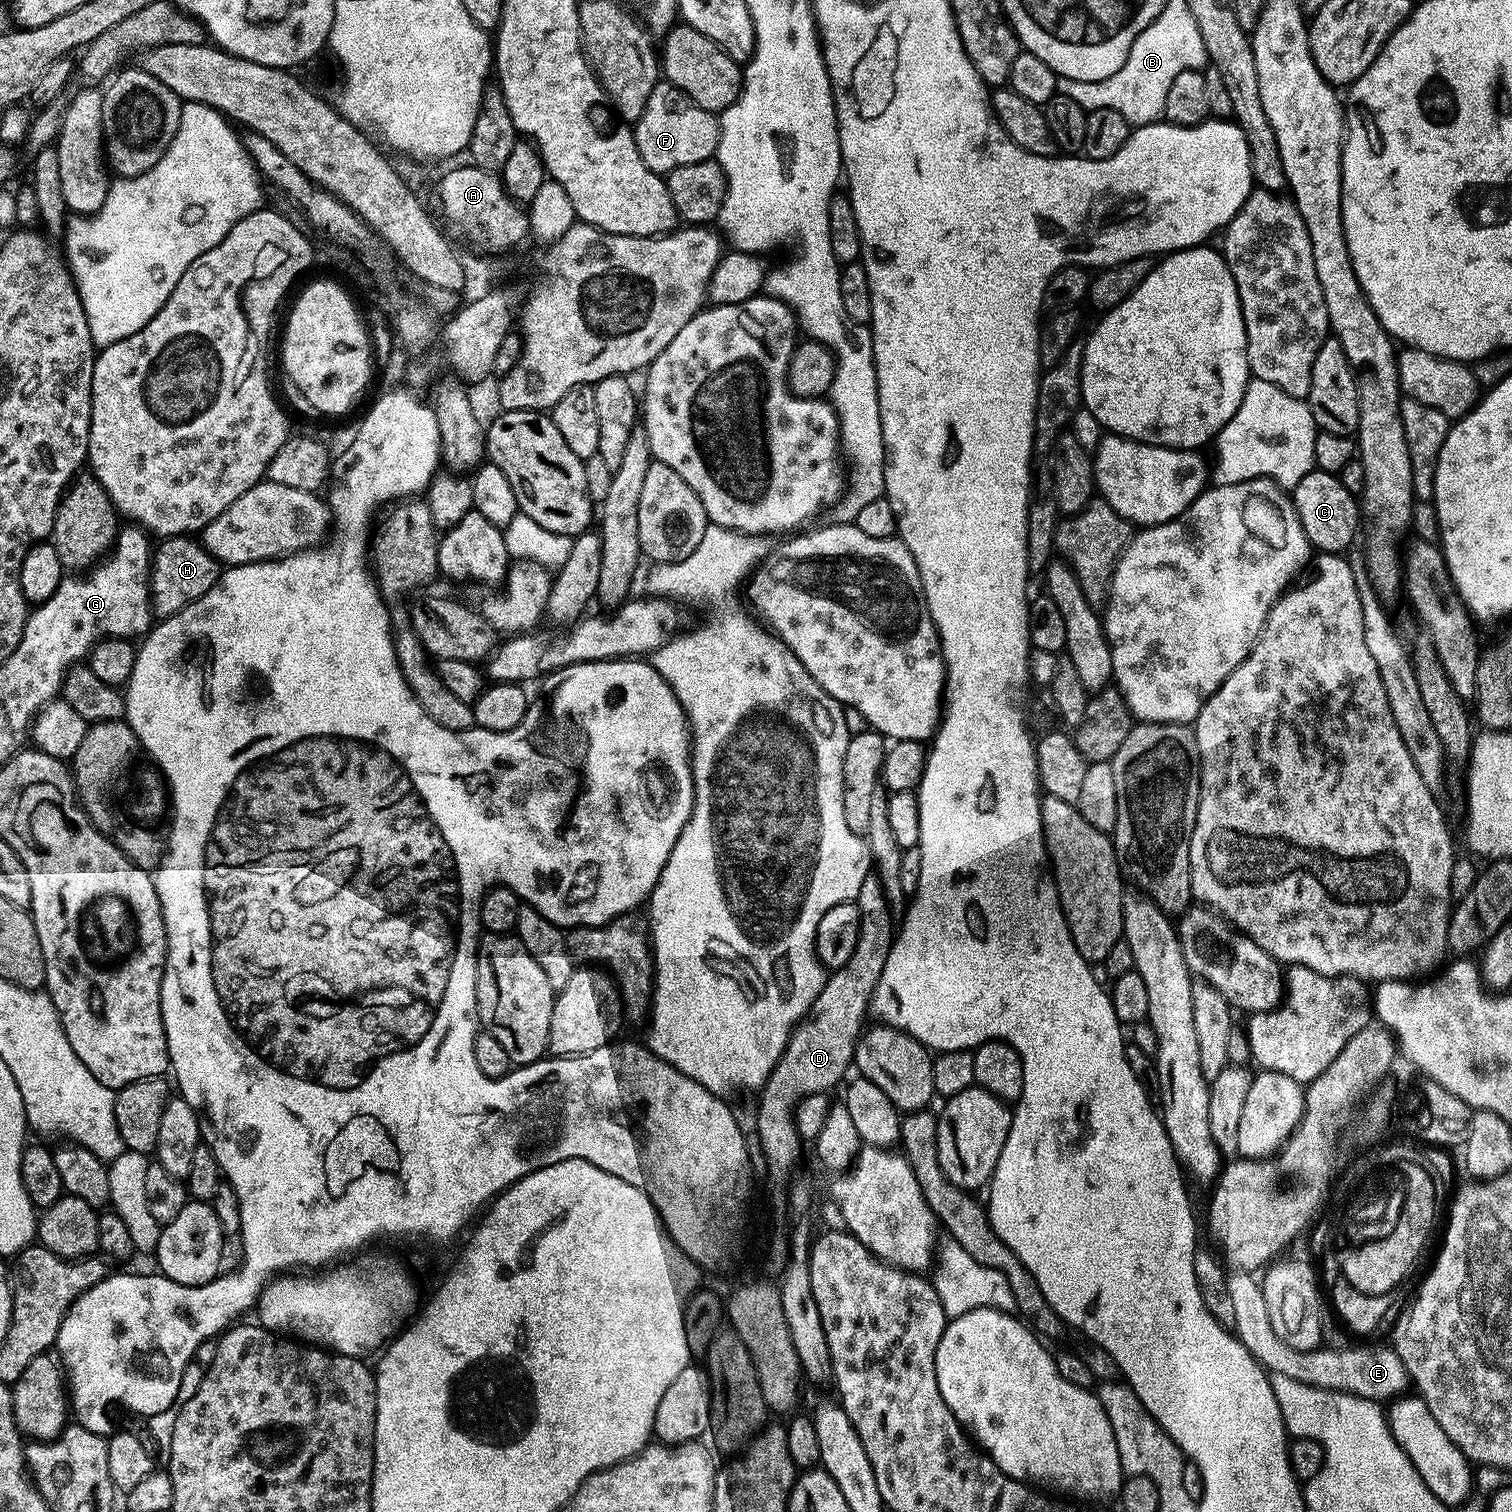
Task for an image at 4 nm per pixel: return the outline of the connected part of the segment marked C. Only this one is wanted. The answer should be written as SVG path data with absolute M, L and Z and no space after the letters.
M1319 470L1310 471L1306 474L1306 478L1302 478L1302 482L1298 482L1296 488L1291 489L1290 495L1298 518L1302 522L1302 530L1317 553L1335 552L1337 554L1344 554L1357 543L1356 531L1359 528L1361 531L1362 528L1362 508L1354 493L1346 490L1346 486L1342 486L1337 473L1321 472Z

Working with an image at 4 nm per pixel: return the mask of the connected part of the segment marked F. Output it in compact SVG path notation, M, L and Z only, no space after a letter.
M658 82L646 102L646 110L634 121L638 154L650 170L661 174L673 172L678 166L690 162L711 160L720 141L720 121L717 113L707 112L682 90L667 82Z

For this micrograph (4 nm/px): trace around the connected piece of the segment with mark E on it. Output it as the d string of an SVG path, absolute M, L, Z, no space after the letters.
M1233 1271L1228 1276L1230 1300L1234 1305L1234 1334L1250 1350L1253 1358L1271 1374L1286 1374L1294 1382L1306 1382L1306 1386L1349 1392L1358 1398L1377 1402L1391 1402L1407 1393L1410 1388L1408 1371L1395 1348L1384 1342L1360 1342L1344 1350L1326 1347L1312 1348L1309 1352L1294 1350L1270 1326L1270 1314L1266 1310L1266 1298L1261 1281L1253 1273Z

